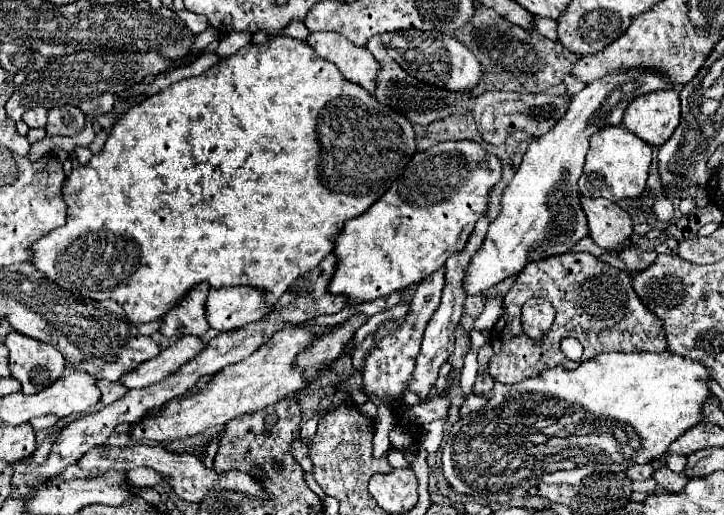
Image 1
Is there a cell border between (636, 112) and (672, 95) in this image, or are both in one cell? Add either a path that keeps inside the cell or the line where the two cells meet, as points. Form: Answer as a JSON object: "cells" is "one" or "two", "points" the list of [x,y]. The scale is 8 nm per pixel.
{"cells":"one","points":[[653,105]]}

